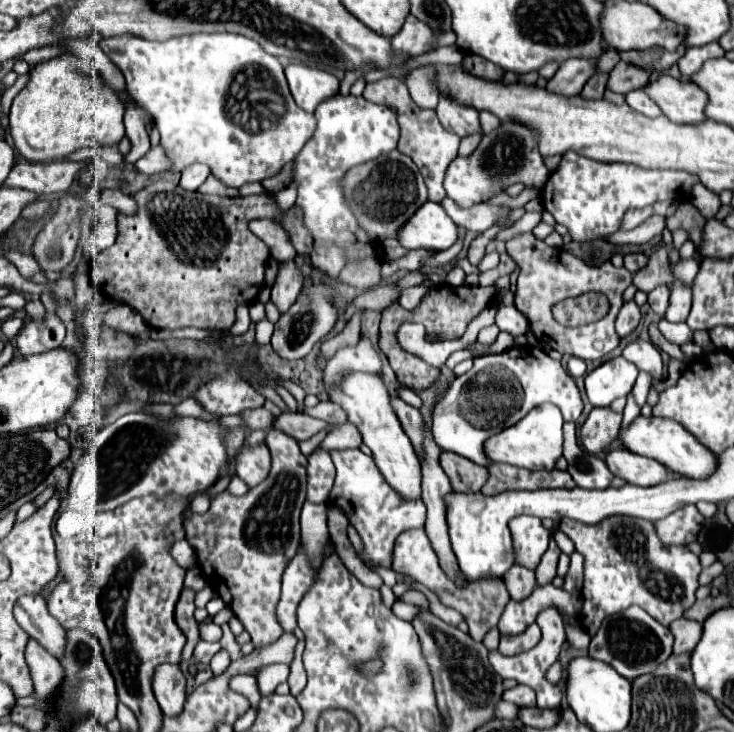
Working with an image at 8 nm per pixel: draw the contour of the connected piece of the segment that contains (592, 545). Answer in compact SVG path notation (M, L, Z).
M608 516L598 524L560 520L558 526L584 556L584 586L580 626L592 636L608 614L632 604L642 606L660 624L670 626L694 602L698 589L700 558L686 546L664 546L650 520L630 516Z

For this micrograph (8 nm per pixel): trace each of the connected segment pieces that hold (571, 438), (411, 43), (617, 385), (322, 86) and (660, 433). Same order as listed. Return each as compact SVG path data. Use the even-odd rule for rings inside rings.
M564 424L564 458L568 462L568 472L580 488L604 490L612 482L612 472L604 466L604 460L596 454L586 452L576 436L576 424Z
M412 14L406 18L402 30L392 36L394 52L406 52L410 56L424 54L438 46L452 46L454 42L456 34L452 30L432 30L426 22L420 22Z
M616 356L586 376L586 394L594 406L610 406L616 398L628 396L638 376L638 368Z
M290 64L286 66L286 78L296 104L310 114L320 102L338 94L338 78L324 70L308 68L304 64Z
M640 414L630 422L628 428L620 430L618 438L622 440L624 448L628 448L630 452L654 458L680 476L702 480L712 474L712 468L716 468L716 456L708 452L708 448L704 448L692 434L688 434L686 428L682 428L678 422L668 418L654 418L654 416L646 418Z

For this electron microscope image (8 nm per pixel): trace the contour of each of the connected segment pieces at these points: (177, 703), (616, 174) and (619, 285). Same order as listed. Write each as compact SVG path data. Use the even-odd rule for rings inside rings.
M162 664L154 674L152 686L164 716L182 714L186 700L186 678L176 664Z
M566 152L540 192L540 202L558 224L570 230L572 240L586 242L616 232L626 210L634 206L650 206L658 200L690 200L688 182L692 190L698 178L688 172L652 172L628 164L602 164L576 152Z
M532 232L520 234L506 242L506 250L510 258L518 264L520 276L518 276L518 288L516 288L516 308L528 316L532 330L536 332L538 340L548 344L552 350L558 350L560 354L576 356L582 360L596 360L612 352L620 336L616 334L614 320L618 316L618 310L622 306L622 294L632 284L632 272L628 272L624 266L616 268L612 262L604 262L600 266L588 266L580 258L564 252L562 248L552 248L546 242L538 240ZM586 292L602 292L610 300L610 312L602 320L578 326L578 328L566 328L560 326L552 316L552 306L564 298L578 298Z

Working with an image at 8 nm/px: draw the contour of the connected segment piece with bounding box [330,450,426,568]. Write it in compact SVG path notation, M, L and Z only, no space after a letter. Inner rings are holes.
M332 450L332 462L336 466L336 482L330 494L330 502L338 506L358 530L364 540L364 556L374 560L380 566L390 568L392 546L400 532L410 528L424 528L426 506L422 500L404 502L386 482L380 470L376 468L372 456L366 456L362 450Z

